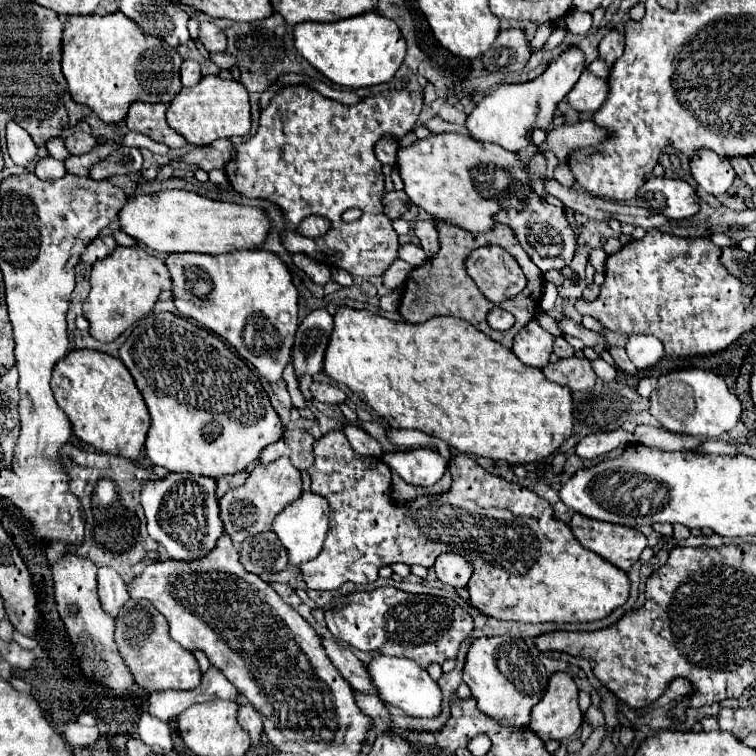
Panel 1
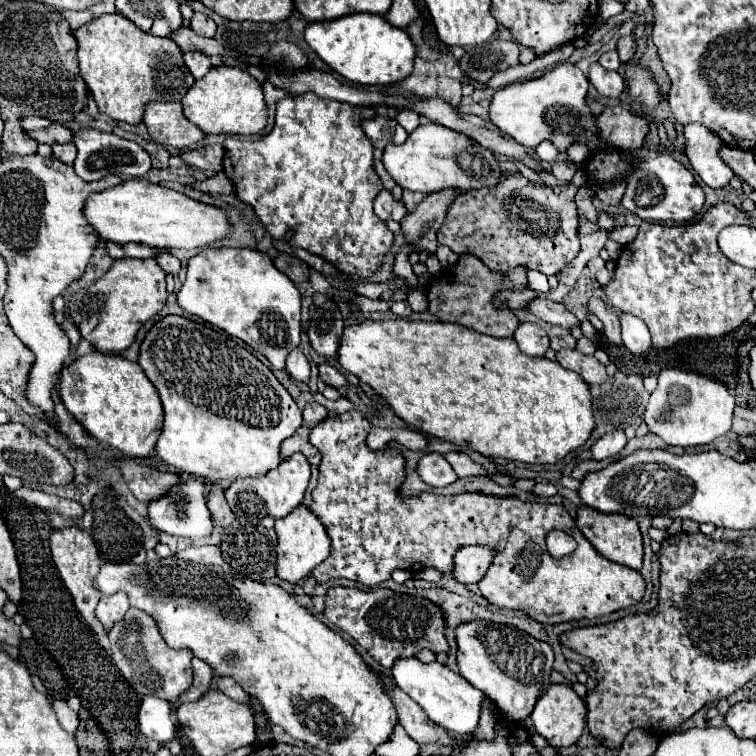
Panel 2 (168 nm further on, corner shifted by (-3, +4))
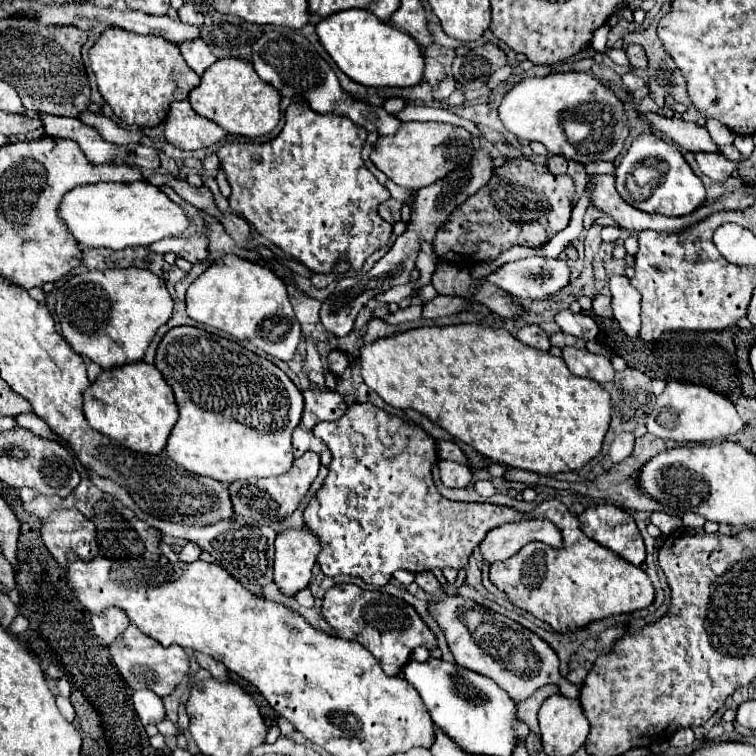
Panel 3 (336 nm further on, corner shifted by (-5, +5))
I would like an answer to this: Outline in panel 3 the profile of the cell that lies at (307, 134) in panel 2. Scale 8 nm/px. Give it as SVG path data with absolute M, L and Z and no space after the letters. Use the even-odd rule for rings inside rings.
M290 104L286 110L286 124L272 142L224 144L218 150L220 168L226 172L226 180L232 186L228 198L230 208L246 218L262 238L302 262L310 272L332 272L342 254L348 256L352 270L360 270L368 256L388 246L392 234L392 224L384 222L378 214L380 202L388 200L390 192L364 166L360 152L366 132L364 136L360 132L360 126L346 116L316 114L306 104Z

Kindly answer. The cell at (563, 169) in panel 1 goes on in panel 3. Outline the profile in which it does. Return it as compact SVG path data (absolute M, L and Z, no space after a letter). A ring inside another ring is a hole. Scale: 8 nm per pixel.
M548 154L548 168L554 172L554 174L566 174L566 168L568 168L568 160L560 154Z

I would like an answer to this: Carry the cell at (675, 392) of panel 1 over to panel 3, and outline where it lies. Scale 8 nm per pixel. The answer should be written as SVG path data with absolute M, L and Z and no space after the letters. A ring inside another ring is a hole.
M670 382L658 396L652 414L648 416L646 428L650 434L660 438L674 438L678 442L712 442L736 434L744 422L740 420L732 402L704 386Z

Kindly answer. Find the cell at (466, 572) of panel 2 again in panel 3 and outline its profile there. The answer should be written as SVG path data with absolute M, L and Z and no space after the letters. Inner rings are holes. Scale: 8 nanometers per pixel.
M520 520L490 530L480 542L480 550L486 562L498 562L514 556L528 542L544 542L558 548L562 546L562 534L550 520Z

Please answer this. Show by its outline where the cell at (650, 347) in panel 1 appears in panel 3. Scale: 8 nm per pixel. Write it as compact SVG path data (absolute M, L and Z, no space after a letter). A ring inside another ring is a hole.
M626 276L610 278L610 294L612 294L612 310L614 318L620 322L622 330L628 336L640 334L640 292L630 284Z

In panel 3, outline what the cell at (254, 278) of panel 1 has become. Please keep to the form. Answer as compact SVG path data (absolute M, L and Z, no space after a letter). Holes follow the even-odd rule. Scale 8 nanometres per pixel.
M228 254L208 266L186 294L188 316L200 324L218 328L236 340L248 340L266 354L288 362L300 342L300 324L294 316L286 284L268 268ZM260 336L268 346L260 346Z

